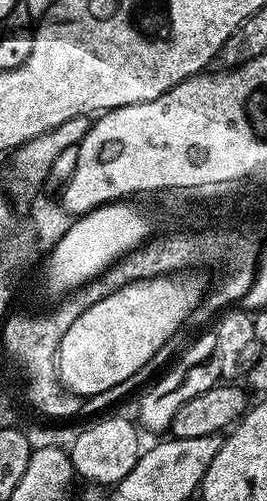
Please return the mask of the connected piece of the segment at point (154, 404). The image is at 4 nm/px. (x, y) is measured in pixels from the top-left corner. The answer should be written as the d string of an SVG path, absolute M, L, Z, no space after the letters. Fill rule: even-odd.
M215 332L204 333L172 366L168 369L165 377L160 377L144 393L140 401L139 424L149 429L152 433L160 433L169 430L174 415L182 403L190 403L194 395L202 395L202 391L210 391L221 380L220 368L218 367L218 343Z

